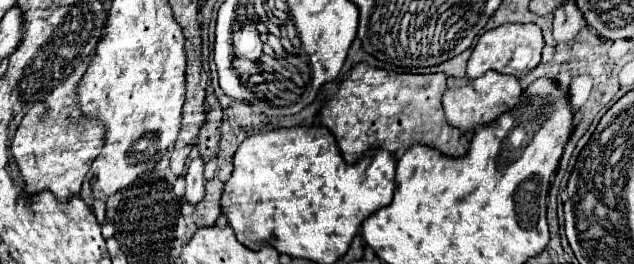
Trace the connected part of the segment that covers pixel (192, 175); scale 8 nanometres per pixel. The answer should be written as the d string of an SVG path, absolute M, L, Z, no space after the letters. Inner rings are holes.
M194 158L190 160L188 168L186 168L186 174L184 174L184 180L186 180L186 190L184 190L184 198L188 204L198 204L202 198L204 198L204 160L202 158Z

